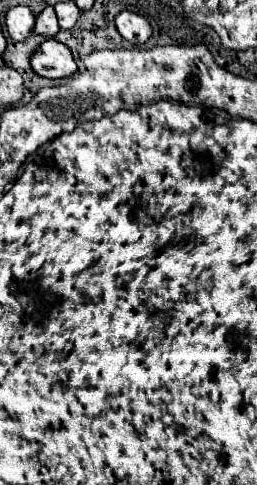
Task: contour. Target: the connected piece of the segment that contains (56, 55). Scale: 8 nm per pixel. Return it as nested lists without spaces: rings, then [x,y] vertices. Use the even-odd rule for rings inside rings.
[[[47,39],[31,55],[31,69],[41,77],[61,79],[73,75],[77,71],[77,65],[73,61],[71,51],[63,43],[55,39]]]

